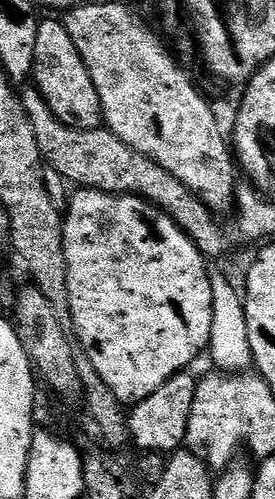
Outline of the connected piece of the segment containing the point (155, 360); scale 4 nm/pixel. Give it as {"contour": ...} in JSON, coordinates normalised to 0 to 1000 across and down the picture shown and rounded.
{"contour":[[[287,377],[284,387],[255,403],[255,421],[236,421],[225,445],[225,477],[233,479],[233,519],[240,521],[240,543],[247,547],[247,607],[255,609],[255,651],[265,673],[291,693],[295,705],[335,719],[335,735],[364,749],[364,760],[407,784],[422,800],[447,808],[498,808],[538,800],[567,776],[596,776],[625,752],[687,741],[691,729],[720,713],[753,705],[764,673],[771,671],[771,567],[764,565],[767,541],[749,539],[753,517],[735,513],[735,505],[684,479],[669,463],[604,427],[564,419],[545,405],[520,395],[462,395],[440,387],[382,387],[360,379]]]}

